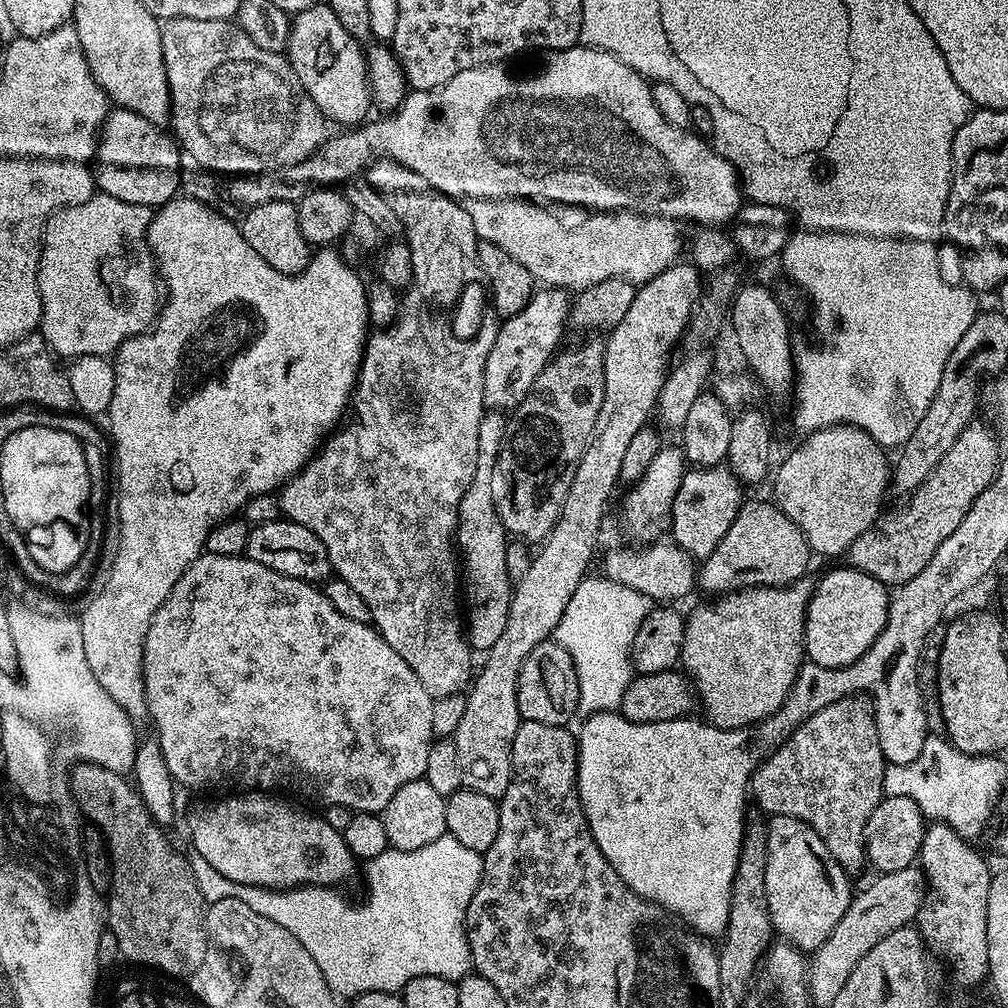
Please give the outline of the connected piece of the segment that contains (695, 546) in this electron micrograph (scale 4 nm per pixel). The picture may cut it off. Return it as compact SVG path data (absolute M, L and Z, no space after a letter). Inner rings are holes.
M717 466L714 468L689 467L680 479L678 494L674 494L672 522L670 525L671 543L677 544L683 552L689 552L693 558L703 558L716 549L718 542L730 530L738 510L746 499L745 489L731 468Z

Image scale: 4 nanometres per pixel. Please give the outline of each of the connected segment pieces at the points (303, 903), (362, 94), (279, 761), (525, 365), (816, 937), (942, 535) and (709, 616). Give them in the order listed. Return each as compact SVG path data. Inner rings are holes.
M444 835L428 846L409 852L389 847L387 852L378 854L378 858L367 861L368 901L365 904L351 904L340 890L319 884L287 890L246 886L226 878L226 874L218 874L218 870L214 870L214 866L210 866L210 862L206 862L206 858L195 850L189 851L187 857L205 905L222 902L222 898L238 898L238 902L246 902L246 906L270 918L270 922L286 926L286 930L290 930L290 934L306 946L310 958L318 962L318 970L322 970L337 997L355 998L367 992L399 993L410 978L426 974L459 982L473 971L464 919L470 898L474 898L474 890L478 890L480 885L484 862L481 853L462 846L462 842L453 836Z
M314 2L291 17L286 59L294 74L298 74L302 90L310 94L325 121L344 124L340 126L360 126L369 119L368 108L371 109L373 103L365 49L361 41L338 22L327 3Z
M201 554L182 574L182 578L178 578L178 582L174 582L174 590L170 590L166 602L162 602L162 606L158 606L158 610L152 615L150 630L146 630L144 681L146 682L146 702L148 703L150 724L156 727L154 736L155 739L160 741L160 749L166 758L166 766L170 770L172 779L176 781L177 785L184 787L185 784L188 788L197 788L200 792L208 792L204 794L219 793L216 792L219 788L228 788L224 790L259 790L269 794L288 794L284 792L293 792L294 795L305 796L308 800L321 800L321 805L324 806L333 804L334 806L346 806L352 809L353 813L375 812L380 814L384 811L387 803L390 802L390 798L406 782L414 782L416 779L423 777L426 770L426 758L430 758L430 746L434 739L432 727L430 726L434 697L426 694L422 682L418 682L418 674L414 674L414 670L410 670L410 666L406 666L406 661L402 659L402 654L398 654L398 650L394 650L394 646L390 646L390 642L383 640L371 623L354 622L354 618L345 618L342 614L338 614L338 610L334 610L334 606L330 606L330 602L324 597L323 591L315 583L299 580L298 578L290 578L286 574L278 574L278 570L270 570L270 566L262 566L262 562L249 560L247 555Z
M541 287L533 291L530 302L518 310L518 314L507 317L500 324L486 358L482 378L482 398L485 409L513 410L526 398L534 380L543 372L549 360L561 347L564 324L570 320L570 296L565 289ZM541 291L541 292L540 292ZM560 344L560 345L559 345Z
M772 816L767 821L768 837L766 838L766 906L770 914L772 931L799 948L805 954L811 954L830 938L830 930L842 922L842 914L850 906L854 895L854 887L849 873L836 859L830 850L826 850L826 842L818 838L818 834L806 822L793 816Z
M980 418L973 419L966 430L958 434L958 442L946 450L942 462L938 462L918 490L901 503L904 505L893 512L885 511L872 527L854 538L846 553L851 567L878 578L878 582L886 586L905 584L914 578L914 574L926 570L926 562L934 558L934 550L958 530L962 518L966 518L970 506L974 506L974 498L992 485L996 469L1000 467L1002 449L996 441L997 433L985 424Z
M801 578L792 584L778 588L742 588L738 592L729 592L721 595L717 604L700 604L692 613L687 613L684 622L684 645L680 655L680 664L689 681L694 685L698 693L698 704L704 707L703 719L715 728L751 728L752 725L770 718L786 702L786 698L792 689L794 678L798 674L800 665L805 663L806 653L804 650L804 619L808 613L808 603L812 597L813 581Z

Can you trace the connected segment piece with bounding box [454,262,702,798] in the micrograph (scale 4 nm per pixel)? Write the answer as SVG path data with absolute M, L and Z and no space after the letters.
M691 262L671 264L662 274L645 280L636 290L634 302L630 302L630 310L622 317L622 322L607 333L604 340L604 393L602 407L598 409L598 418L594 421L592 436L588 439L586 450L578 462L578 470L574 470L574 482L570 482L570 490L566 494L566 502L562 502L562 510L558 514L558 522L550 530L550 534L539 545L540 553L533 555L528 562L528 569L520 580L515 581L510 602L510 614L506 622L506 630L498 637L498 642L486 650L488 656L484 665L479 665L474 679L466 692L466 711L458 722L455 734L458 746L458 762L462 762L462 785L478 790L478 794L486 794L499 798L506 794L506 786L510 786L512 777L512 747L514 734L520 725L520 711L516 697L518 674L522 670L522 662L543 640L555 633L558 622L570 602L570 598L580 590L580 581L585 579L588 563L596 552L596 543L600 540L600 527L604 524L604 507L612 496L616 484L621 483L622 457L630 447L630 442L638 430L649 423L650 415L656 407L659 392L670 371L668 355L676 343L681 343L686 329L692 319L692 313L700 303L702 295L701 269Z

